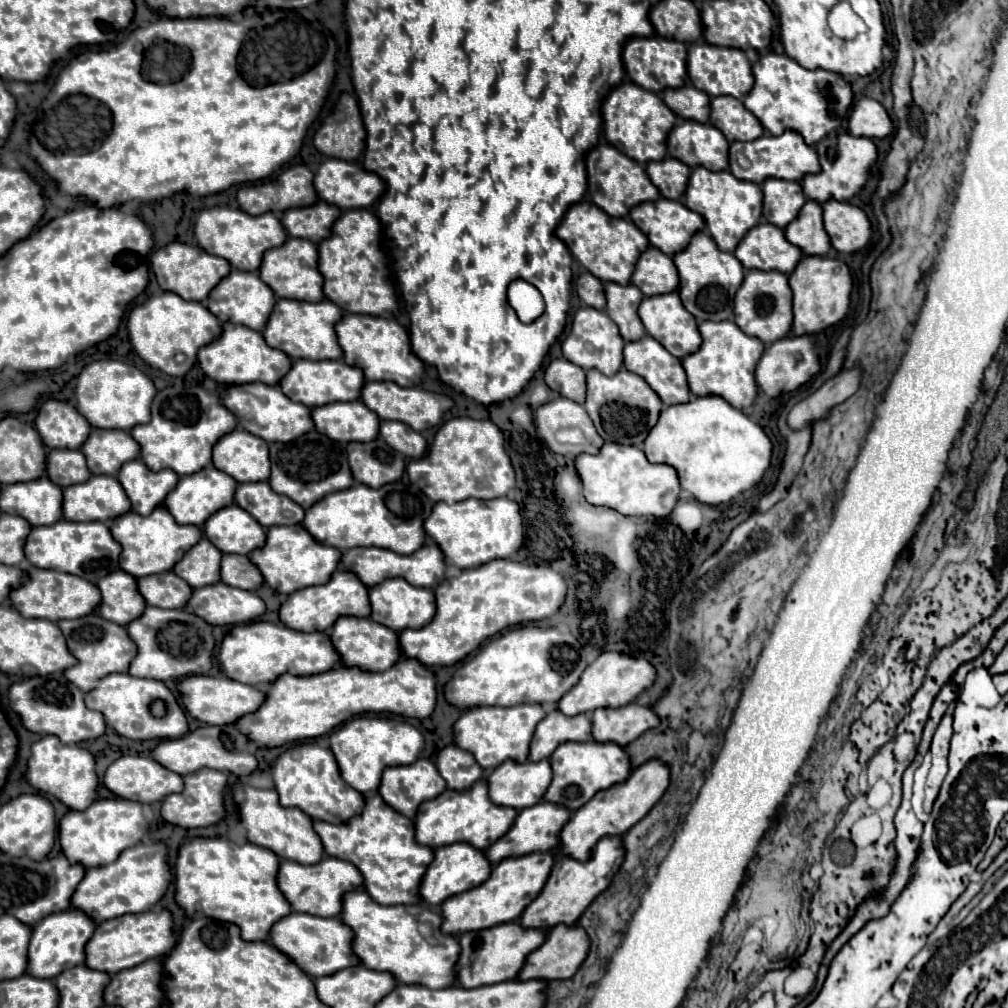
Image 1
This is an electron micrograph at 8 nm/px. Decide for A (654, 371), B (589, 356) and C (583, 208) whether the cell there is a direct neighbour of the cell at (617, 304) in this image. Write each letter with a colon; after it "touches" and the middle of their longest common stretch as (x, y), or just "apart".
A: touches (637, 339)
B: touches (615, 324)
C: touches (617, 282)

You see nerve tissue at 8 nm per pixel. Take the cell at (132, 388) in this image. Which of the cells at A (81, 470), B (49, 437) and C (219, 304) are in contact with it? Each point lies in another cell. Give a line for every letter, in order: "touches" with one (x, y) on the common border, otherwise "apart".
A: apart
B: touches (82, 415)
C: apart

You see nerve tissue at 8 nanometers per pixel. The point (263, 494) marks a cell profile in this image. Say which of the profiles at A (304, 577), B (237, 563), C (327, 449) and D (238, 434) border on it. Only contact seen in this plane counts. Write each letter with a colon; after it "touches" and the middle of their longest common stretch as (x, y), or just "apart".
A: touches (283, 524)
B: apart
C: touches (285, 495)
D: touches (252, 481)

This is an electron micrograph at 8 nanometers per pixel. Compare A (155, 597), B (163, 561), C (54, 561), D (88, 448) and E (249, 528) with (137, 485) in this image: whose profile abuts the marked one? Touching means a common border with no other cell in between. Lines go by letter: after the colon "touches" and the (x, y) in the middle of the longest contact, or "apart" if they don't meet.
A: apart
B: touches (145, 515)
C: apart
D: touches (125, 462)
E: apart

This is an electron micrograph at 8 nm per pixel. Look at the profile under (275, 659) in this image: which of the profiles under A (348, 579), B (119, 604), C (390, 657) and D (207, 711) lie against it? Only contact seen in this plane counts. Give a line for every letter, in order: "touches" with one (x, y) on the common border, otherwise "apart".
A: touches (300, 630)
B: apart
C: touches (333, 647)
D: touches (242, 682)

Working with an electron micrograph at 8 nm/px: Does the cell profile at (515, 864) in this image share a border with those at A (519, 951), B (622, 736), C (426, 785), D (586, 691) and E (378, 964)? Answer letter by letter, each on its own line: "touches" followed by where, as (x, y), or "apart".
A: touches (488, 927)
B: apart
C: apart
D: apart
E: touches (440, 926)

